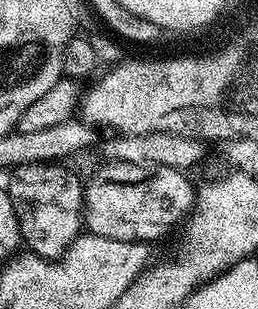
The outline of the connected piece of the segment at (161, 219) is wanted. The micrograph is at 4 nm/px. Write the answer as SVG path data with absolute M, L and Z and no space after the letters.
M137 163L107 164L84 187L84 221L87 230L98 237L110 237L114 241L134 241L148 243L152 239L160 239L171 227L176 227L187 220L195 202L197 188L192 187L187 174L174 168L143 167Z

